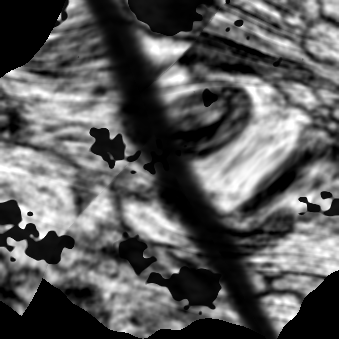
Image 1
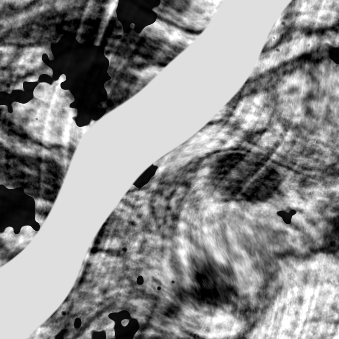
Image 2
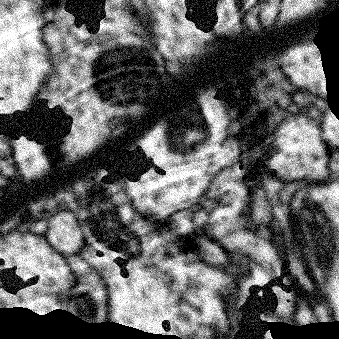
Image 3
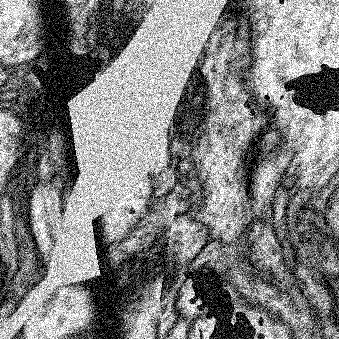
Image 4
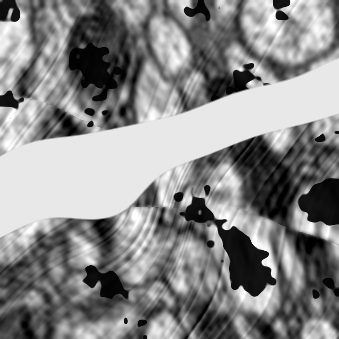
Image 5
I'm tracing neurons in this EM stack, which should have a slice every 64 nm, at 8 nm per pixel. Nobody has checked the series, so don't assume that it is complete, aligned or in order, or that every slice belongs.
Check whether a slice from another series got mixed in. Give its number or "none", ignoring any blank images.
none

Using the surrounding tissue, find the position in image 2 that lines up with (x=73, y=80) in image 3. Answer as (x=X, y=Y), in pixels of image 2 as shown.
(x=243, y=225)

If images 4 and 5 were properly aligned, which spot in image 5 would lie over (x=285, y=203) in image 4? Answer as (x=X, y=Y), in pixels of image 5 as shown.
(x=45, y=258)

